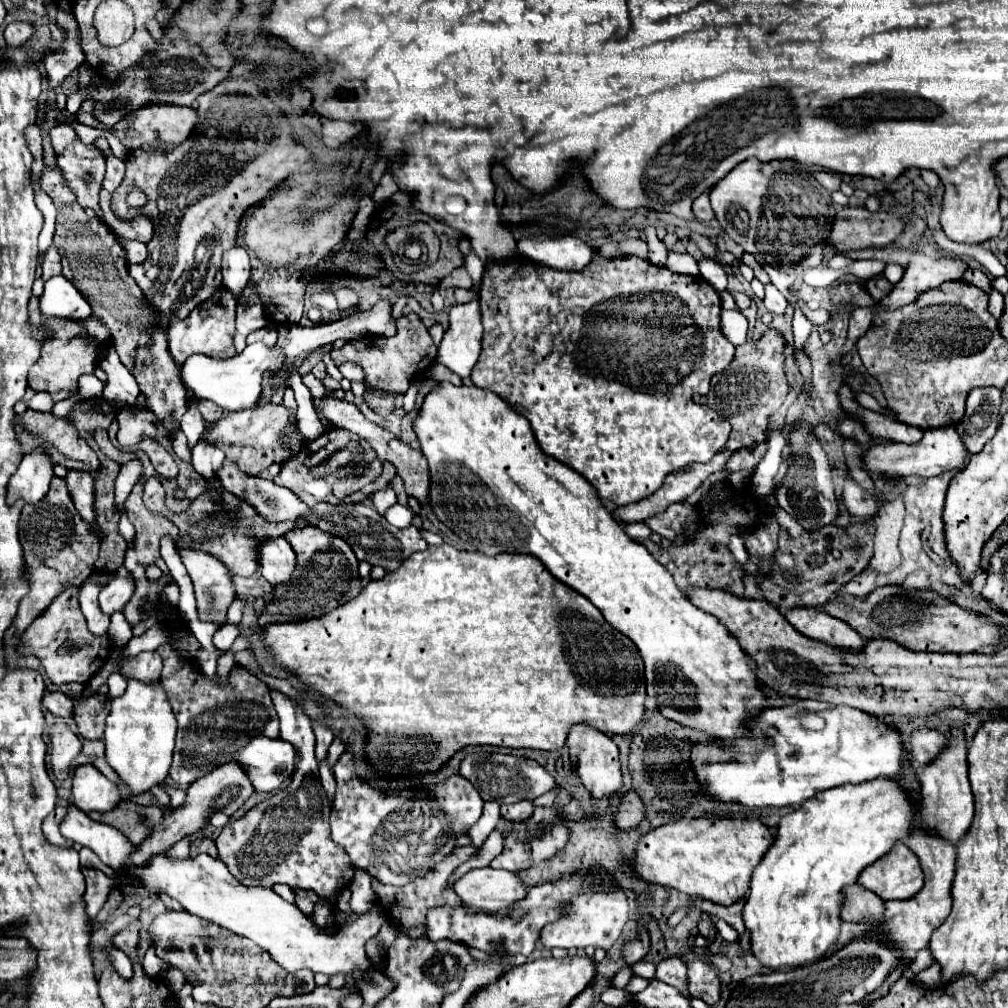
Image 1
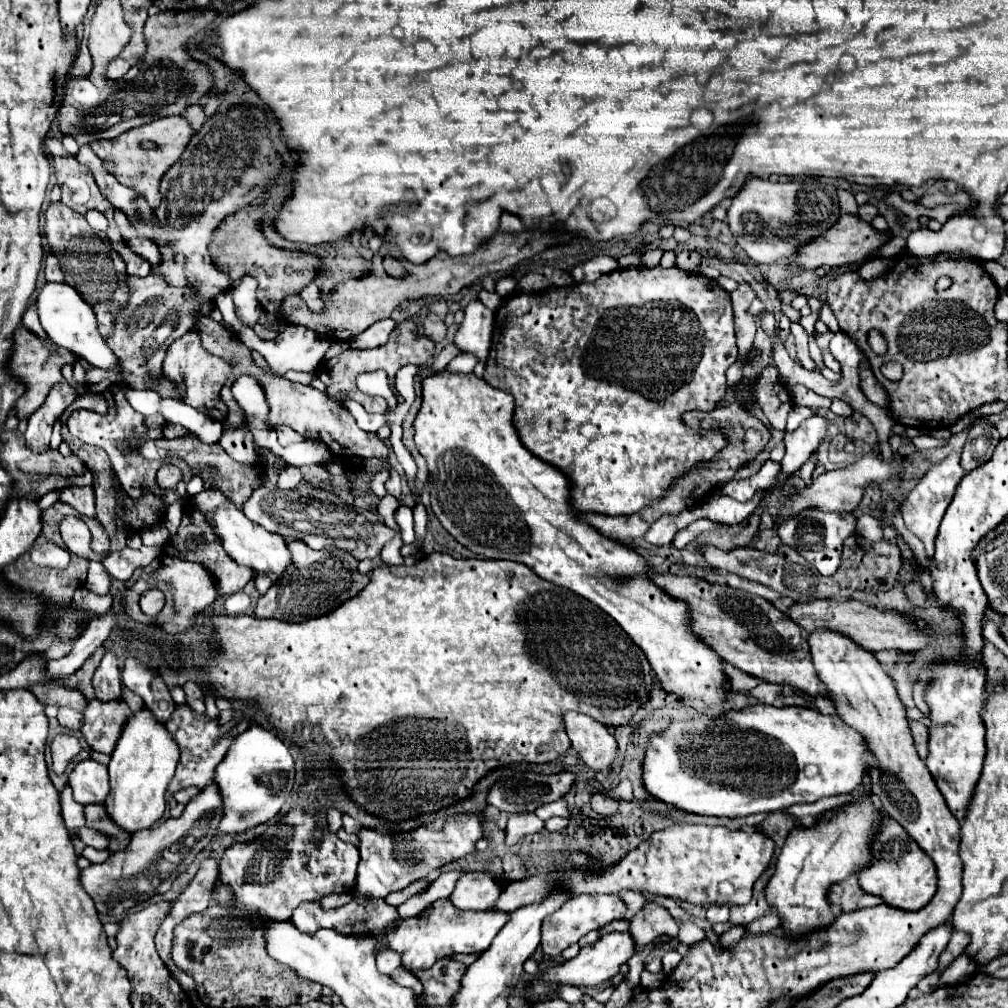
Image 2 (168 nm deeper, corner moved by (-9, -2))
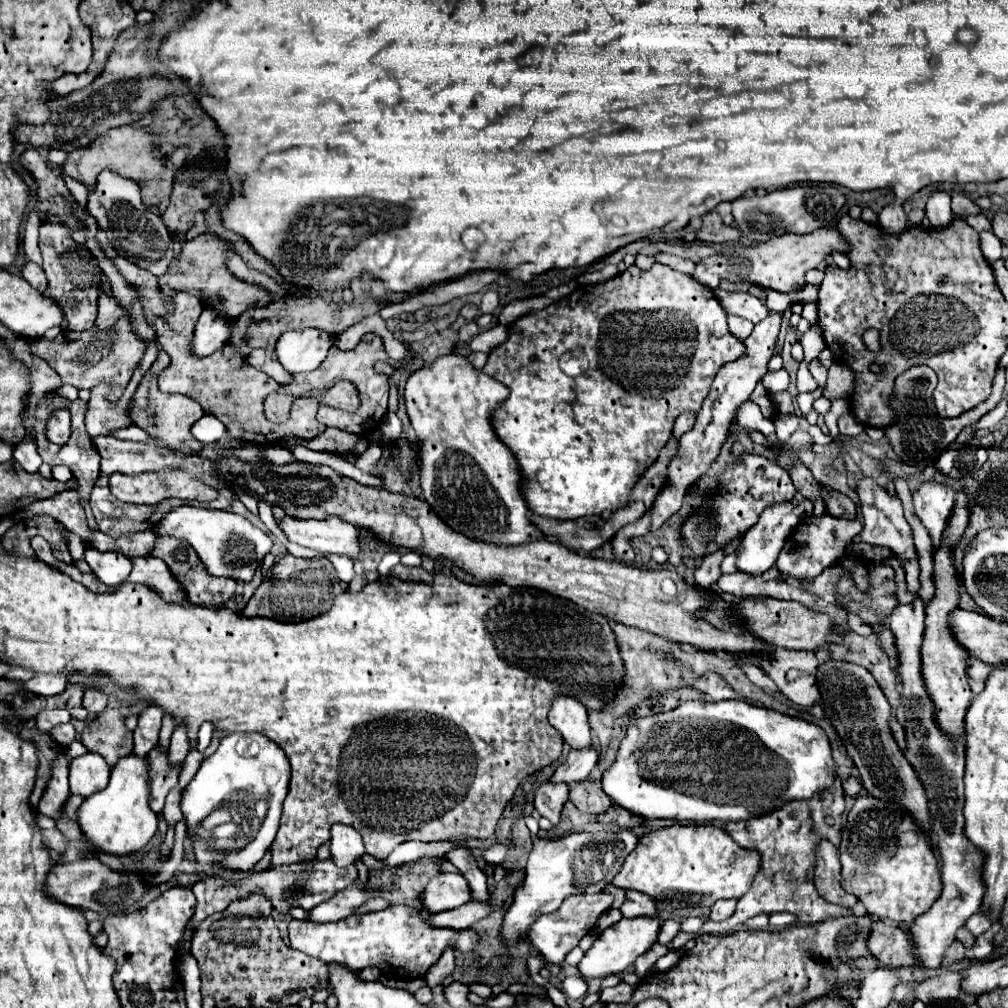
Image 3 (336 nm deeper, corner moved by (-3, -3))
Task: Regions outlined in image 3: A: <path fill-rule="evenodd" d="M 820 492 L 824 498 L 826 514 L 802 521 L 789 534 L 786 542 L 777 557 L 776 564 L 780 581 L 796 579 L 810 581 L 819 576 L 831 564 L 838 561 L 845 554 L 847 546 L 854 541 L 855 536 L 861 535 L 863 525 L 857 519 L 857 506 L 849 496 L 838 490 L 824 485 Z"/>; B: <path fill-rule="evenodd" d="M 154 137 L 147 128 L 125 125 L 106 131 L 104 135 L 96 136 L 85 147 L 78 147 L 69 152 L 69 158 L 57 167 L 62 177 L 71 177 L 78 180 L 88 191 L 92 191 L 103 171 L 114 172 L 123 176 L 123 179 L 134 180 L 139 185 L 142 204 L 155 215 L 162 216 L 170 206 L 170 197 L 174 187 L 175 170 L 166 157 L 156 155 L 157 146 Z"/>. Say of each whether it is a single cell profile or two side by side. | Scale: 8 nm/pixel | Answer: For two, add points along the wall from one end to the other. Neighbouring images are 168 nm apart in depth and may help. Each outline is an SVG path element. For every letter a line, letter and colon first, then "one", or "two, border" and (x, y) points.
A: two, border (826, 512), (834, 517), (843, 517), (848, 520), (856, 519)
B: one

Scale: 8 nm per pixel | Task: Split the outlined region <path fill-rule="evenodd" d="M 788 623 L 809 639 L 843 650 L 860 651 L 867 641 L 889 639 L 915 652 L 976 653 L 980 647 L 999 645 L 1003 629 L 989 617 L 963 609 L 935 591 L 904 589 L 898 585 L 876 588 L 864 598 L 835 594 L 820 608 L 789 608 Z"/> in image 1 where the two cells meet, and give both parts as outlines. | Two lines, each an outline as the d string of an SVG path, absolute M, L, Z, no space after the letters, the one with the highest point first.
M898 585L876 588L864 598L835 594L820 612L844 621L865 641L889 639L915 652L976 653L980 647L999 645L1003 629L989 617L963 609L935 591L904 589Z
M801 606L789 608L785 614L788 623L809 639L843 650L860 651L867 645L865 639L850 625L819 611L819 608Z

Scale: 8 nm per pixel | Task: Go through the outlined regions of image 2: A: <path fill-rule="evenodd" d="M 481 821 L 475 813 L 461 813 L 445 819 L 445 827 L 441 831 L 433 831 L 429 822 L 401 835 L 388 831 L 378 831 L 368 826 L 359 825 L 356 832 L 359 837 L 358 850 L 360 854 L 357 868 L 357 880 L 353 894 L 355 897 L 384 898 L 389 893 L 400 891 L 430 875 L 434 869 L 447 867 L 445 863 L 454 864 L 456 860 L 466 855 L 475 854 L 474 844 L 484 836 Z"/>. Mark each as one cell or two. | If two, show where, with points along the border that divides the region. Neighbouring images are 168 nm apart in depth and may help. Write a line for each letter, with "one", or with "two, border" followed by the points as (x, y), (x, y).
A: one

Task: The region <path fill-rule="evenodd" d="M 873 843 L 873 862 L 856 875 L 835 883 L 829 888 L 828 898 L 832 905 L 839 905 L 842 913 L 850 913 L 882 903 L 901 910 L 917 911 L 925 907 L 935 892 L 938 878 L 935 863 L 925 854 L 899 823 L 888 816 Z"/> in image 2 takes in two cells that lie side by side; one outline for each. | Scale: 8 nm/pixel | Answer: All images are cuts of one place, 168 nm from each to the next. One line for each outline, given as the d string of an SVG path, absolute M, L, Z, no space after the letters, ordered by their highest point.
M891 816L885 818L877 835L873 843L873 862L858 873L861 889L882 897L883 902L892 907L906 911L921 910L937 892L935 863Z
M850 875L849 878L835 883L829 888L829 902L839 905L842 913L850 913L877 905L882 905L883 898L871 895L861 889L858 876Z

